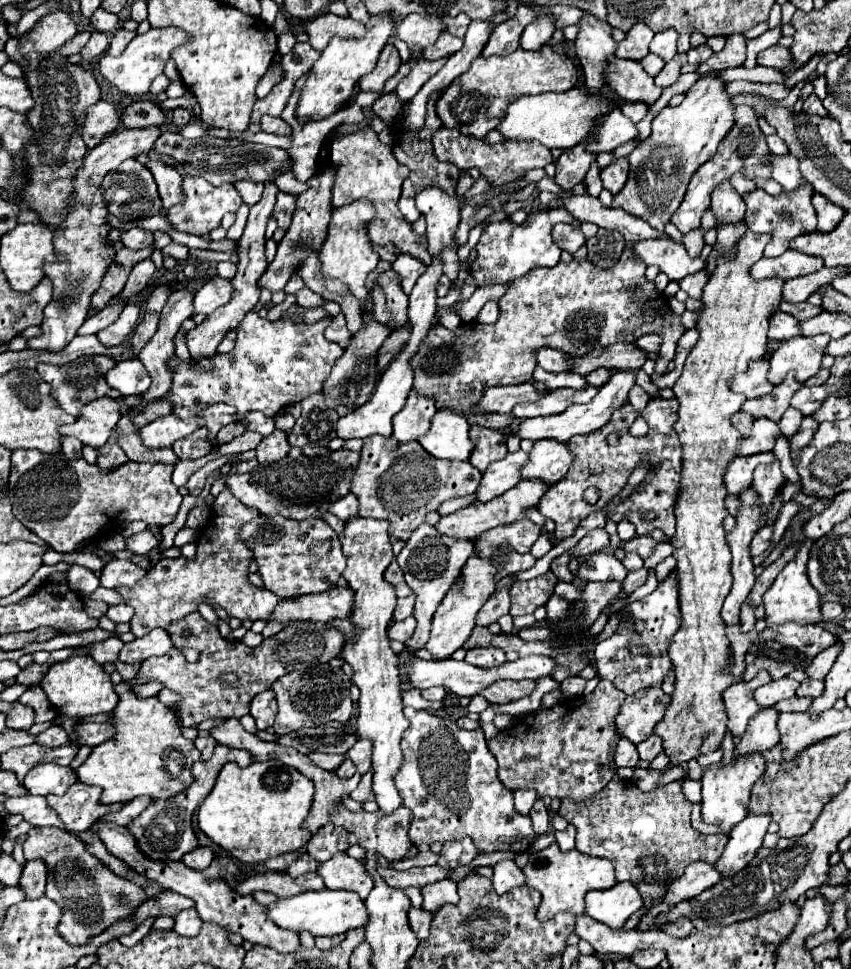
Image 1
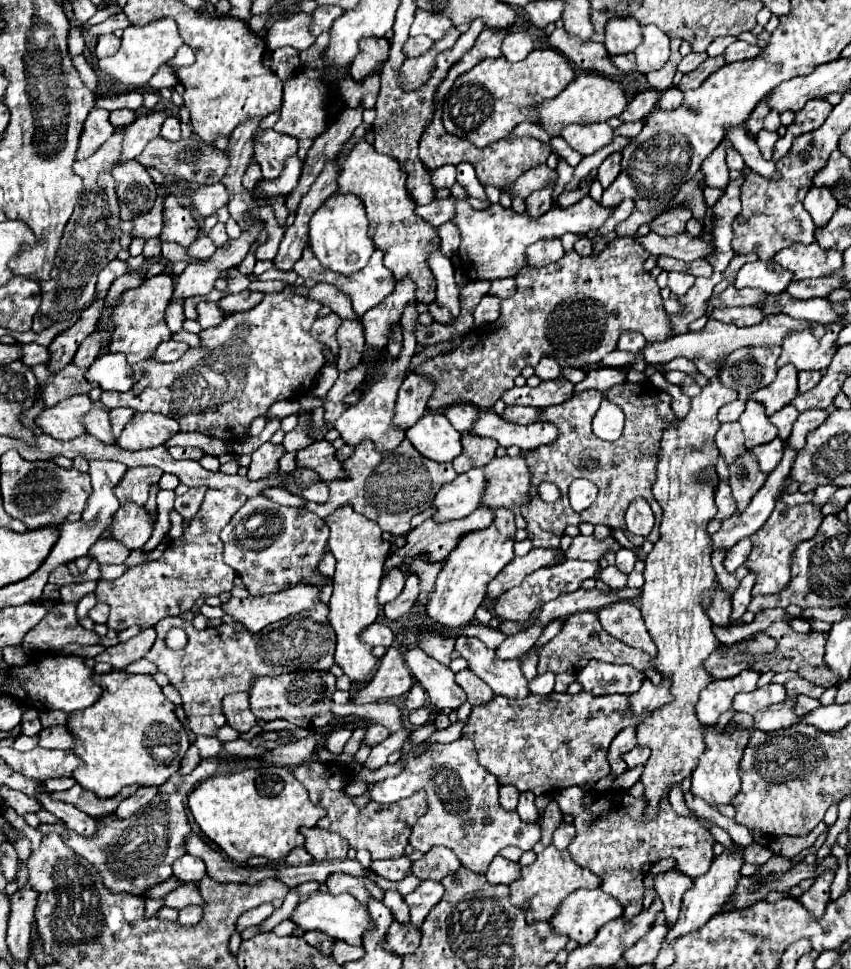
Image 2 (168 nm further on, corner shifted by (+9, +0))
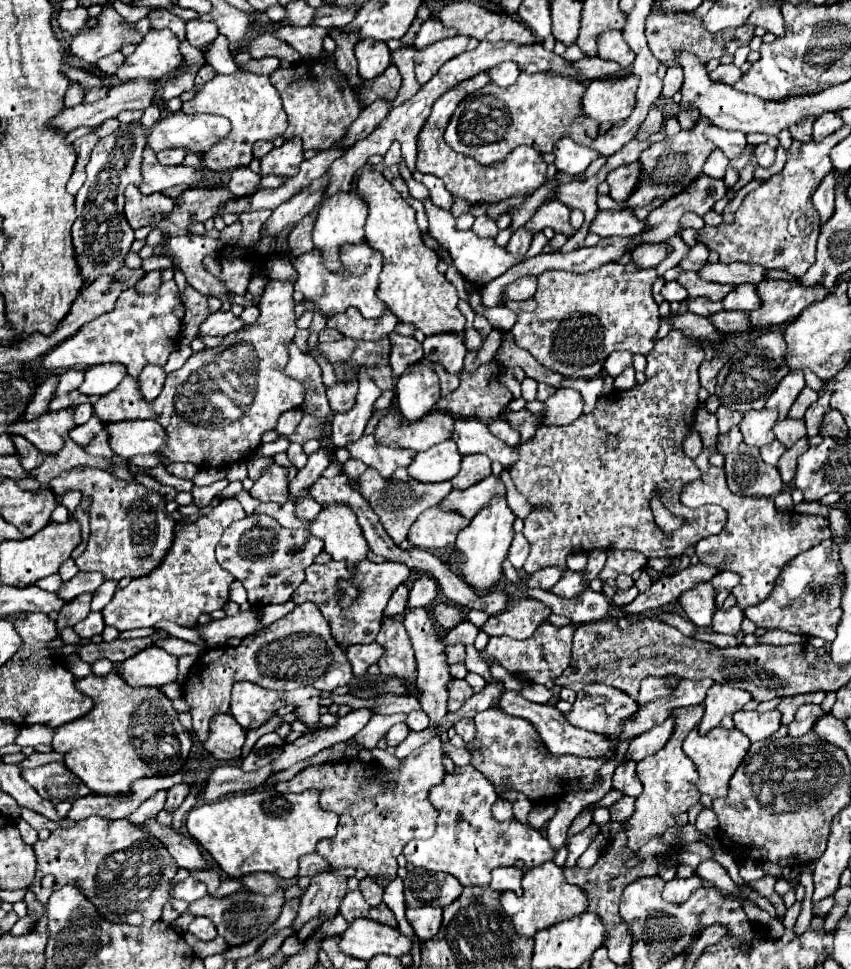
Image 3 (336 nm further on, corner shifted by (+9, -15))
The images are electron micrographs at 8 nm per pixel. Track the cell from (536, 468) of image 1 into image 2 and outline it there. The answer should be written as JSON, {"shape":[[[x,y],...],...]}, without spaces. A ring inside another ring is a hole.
{"shape":[[[494,457],[484,467],[484,477],[488,477],[488,489],[482,505],[516,509],[528,503],[530,471],[524,457]]]}

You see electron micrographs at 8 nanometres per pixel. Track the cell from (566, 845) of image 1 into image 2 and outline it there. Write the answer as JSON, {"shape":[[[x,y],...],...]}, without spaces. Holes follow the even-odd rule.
{"shape":[[[562,823],[562,825],[556,829],[556,833],[554,833],[554,845],[556,845],[560,851],[564,851],[564,849],[570,845],[570,841],[572,841],[574,835],[576,835],[574,825],[572,825],[572,823]]]}

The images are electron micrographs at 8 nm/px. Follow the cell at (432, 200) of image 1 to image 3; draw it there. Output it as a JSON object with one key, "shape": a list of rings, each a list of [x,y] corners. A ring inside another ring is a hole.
{"shape":[[[454,332],[432,334],[422,344],[424,344],[424,356],[428,360],[442,364],[452,374],[458,374],[462,370],[462,362],[468,350],[458,334]]]}

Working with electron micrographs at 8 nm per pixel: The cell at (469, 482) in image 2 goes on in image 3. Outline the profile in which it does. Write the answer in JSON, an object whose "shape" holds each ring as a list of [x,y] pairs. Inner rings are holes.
{"shape":[[[440,506],[428,508],[428,512],[422,512],[422,516],[412,526],[408,540],[422,550],[452,546],[456,542],[458,532],[468,524],[470,520],[466,520],[454,510],[444,510]]]}

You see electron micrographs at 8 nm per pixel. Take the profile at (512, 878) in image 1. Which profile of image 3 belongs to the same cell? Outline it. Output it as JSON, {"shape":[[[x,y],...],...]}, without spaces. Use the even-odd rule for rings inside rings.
{"shape":[[[508,866],[508,868],[496,868],[492,870],[492,882],[490,882],[490,888],[492,890],[512,890],[516,892],[516,896],[522,896],[522,886],[520,886],[520,880],[522,880],[524,872],[514,868],[514,866]]]}

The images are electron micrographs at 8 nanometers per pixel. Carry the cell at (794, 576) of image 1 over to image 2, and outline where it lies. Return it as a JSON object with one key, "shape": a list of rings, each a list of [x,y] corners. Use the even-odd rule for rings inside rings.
{"shape":[[[780,497],[776,499],[776,507],[774,507],[772,515],[768,517],[768,521],[762,525],[760,531],[756,531],[750,537],[752,553],[750,553],[748,561],[744,563],[744,567],[750,573],[756,575],[756,585],[752,589],[752,595],[778,593],[780,589],[784,589],[784,585],[788,585],[788,581],[790,581],[790,561],[792,561],[792,553],[794,553],[796,545],[800,541],[806,541],[812,535],[816,535],[820,523],[822,523],[820,505],[804,503],[804,505],[788,507]]]}

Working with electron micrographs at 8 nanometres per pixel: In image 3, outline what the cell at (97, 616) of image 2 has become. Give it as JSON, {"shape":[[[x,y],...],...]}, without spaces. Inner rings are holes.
{"shape":[[[90,612],[82,622],[78,622],[74,626],[74,630],[76,630],[76,634],[80,638],[86,638],[86,640],[92,638],[92,636],[96,636],[96,634],[102,634],[102,630],[104,630],[102,614],[100,612]]]}

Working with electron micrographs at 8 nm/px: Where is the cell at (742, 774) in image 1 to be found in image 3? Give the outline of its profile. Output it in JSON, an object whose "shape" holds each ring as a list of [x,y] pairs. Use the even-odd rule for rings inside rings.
{"shape":[[[694,728],[686,740],[684,740],[684,752],[692,758],[692,762],[698,768],[700,780],[698,780],[698,790],[700,794],[710,796],[712,800],[716,798],[726,798],[728,796],[728,782],[734,776],[738,764],[742,762],[742,758],[746,756],[750,748],[750,740],[736,728],[732,730],[724,730],[724,728],[714,728],[712,732],[708,732],[706,736],[700,736],[698,730]]]}

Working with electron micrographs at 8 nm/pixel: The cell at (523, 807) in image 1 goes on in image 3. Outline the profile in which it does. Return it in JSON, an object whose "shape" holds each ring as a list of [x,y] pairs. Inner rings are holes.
{"shape":[[[498,798],[494,802],[494,808],[492,808],[492,814],[498,822],[510,822],[514,820],[514,814],[512,814],[512,804],[508,804],[508,800],[504,798]]]}

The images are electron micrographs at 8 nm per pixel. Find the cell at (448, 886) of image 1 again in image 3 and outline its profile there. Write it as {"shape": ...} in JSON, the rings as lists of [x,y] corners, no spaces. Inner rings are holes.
{"shape":[[[422,906],[419,908],[408,908],[406,910],[406,918],[408,922],[412,924],[416,936],[424,942],[424,940],[430,940],[440,924],[442,924],[443,909],[433,906]]]}

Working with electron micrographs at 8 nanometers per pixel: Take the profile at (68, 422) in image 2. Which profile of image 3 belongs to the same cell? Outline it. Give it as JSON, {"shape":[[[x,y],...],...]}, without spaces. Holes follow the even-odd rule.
{"shape":[[[64,408],[62,412],[46,412],[32,422],[18,420],[16,424],[12,424],[12,428],[4,428],[4,432],[8,432],[10,436],[24,436],[44,454],[56,454],[64,448],[62,436],[70,434],[74,428],[74,408]]]}

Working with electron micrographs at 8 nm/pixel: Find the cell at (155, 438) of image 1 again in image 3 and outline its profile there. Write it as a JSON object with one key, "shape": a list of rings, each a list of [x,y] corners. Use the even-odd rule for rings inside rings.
{"shape":[[[152,420],[116,422],[106,426],[106,430],[110,432],[110,448],[114,450],[114,454],[126,460],[130,460],[132,456],[154,454],[168,442],[164,428]]]}

